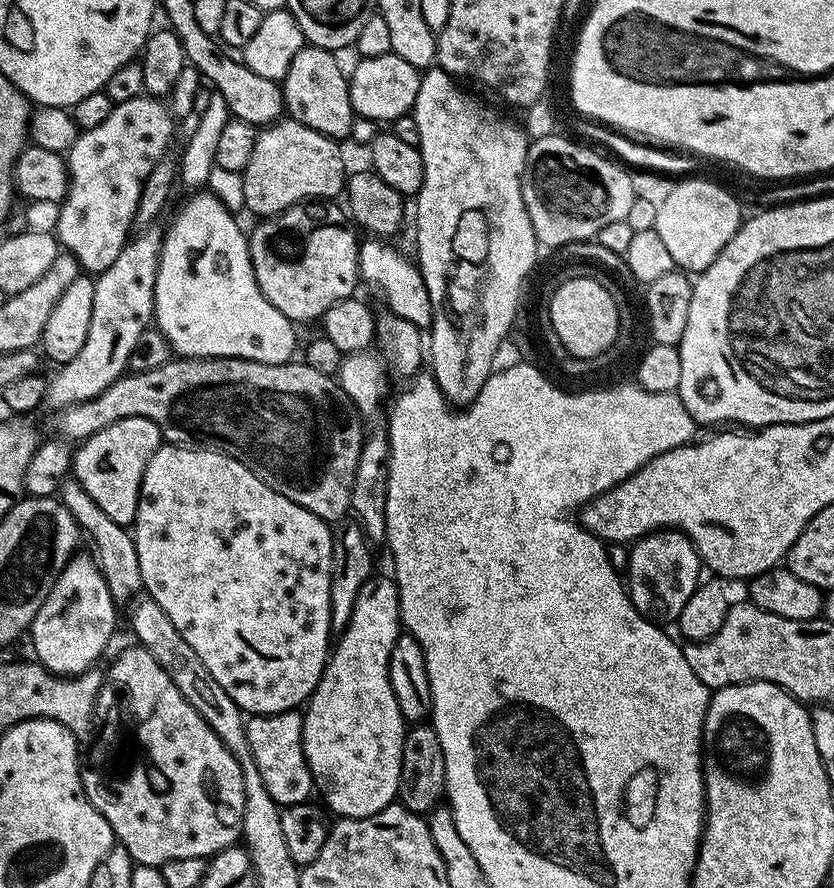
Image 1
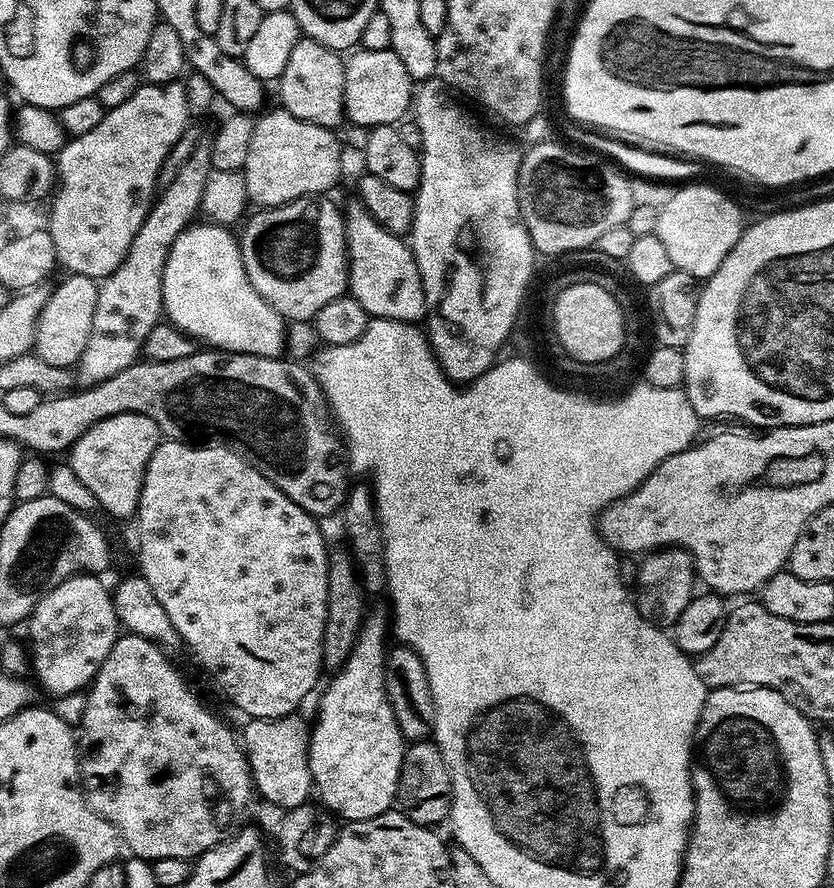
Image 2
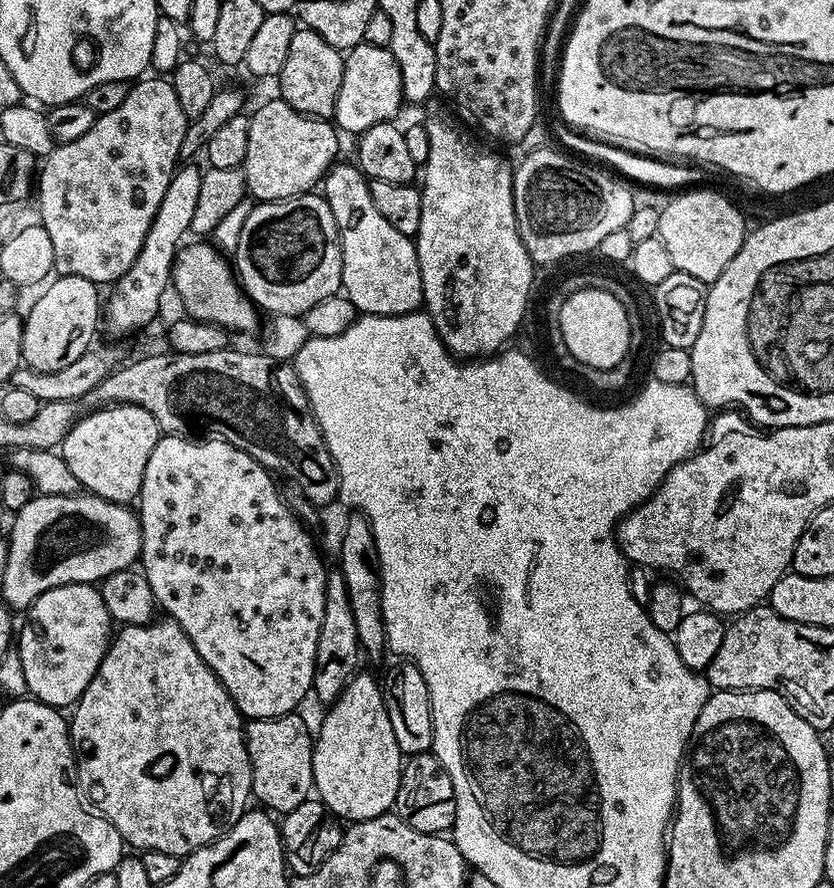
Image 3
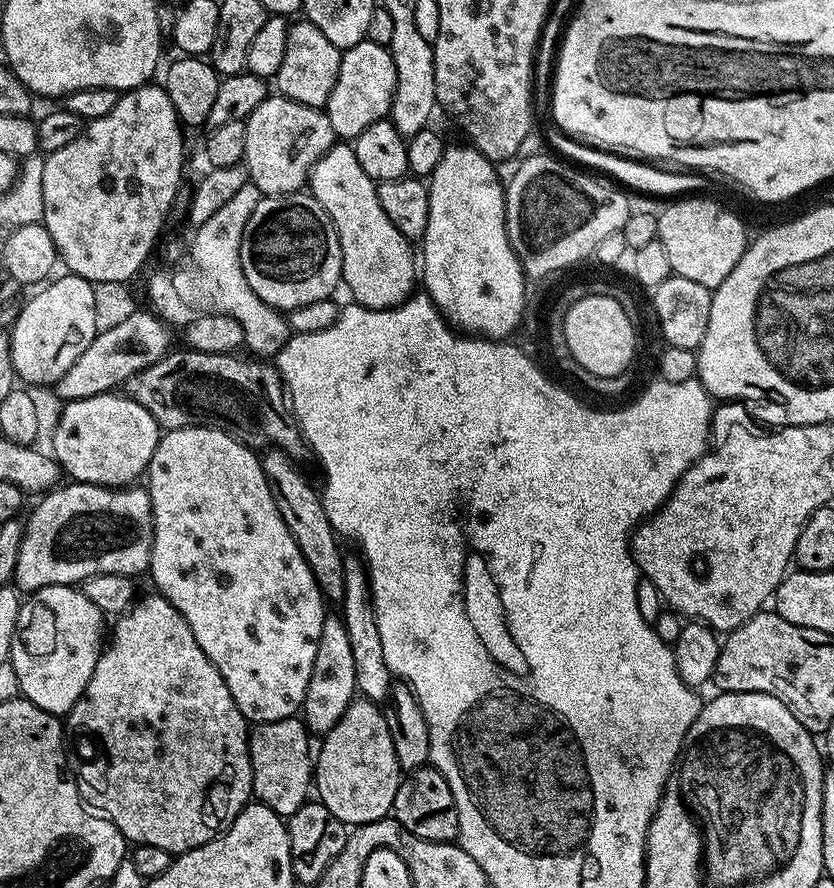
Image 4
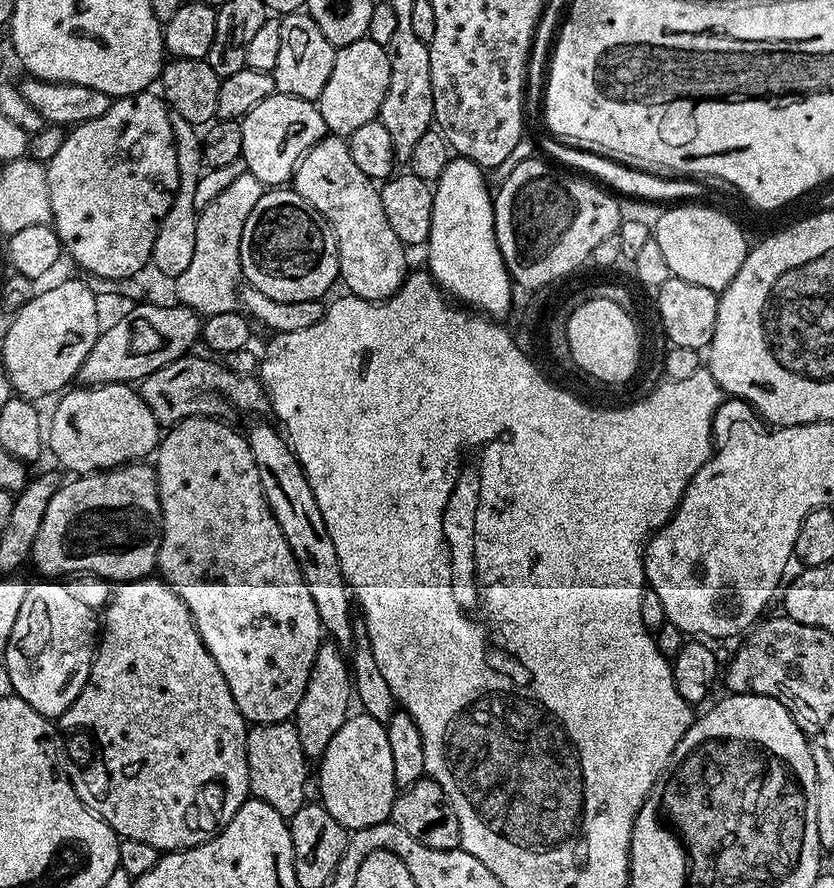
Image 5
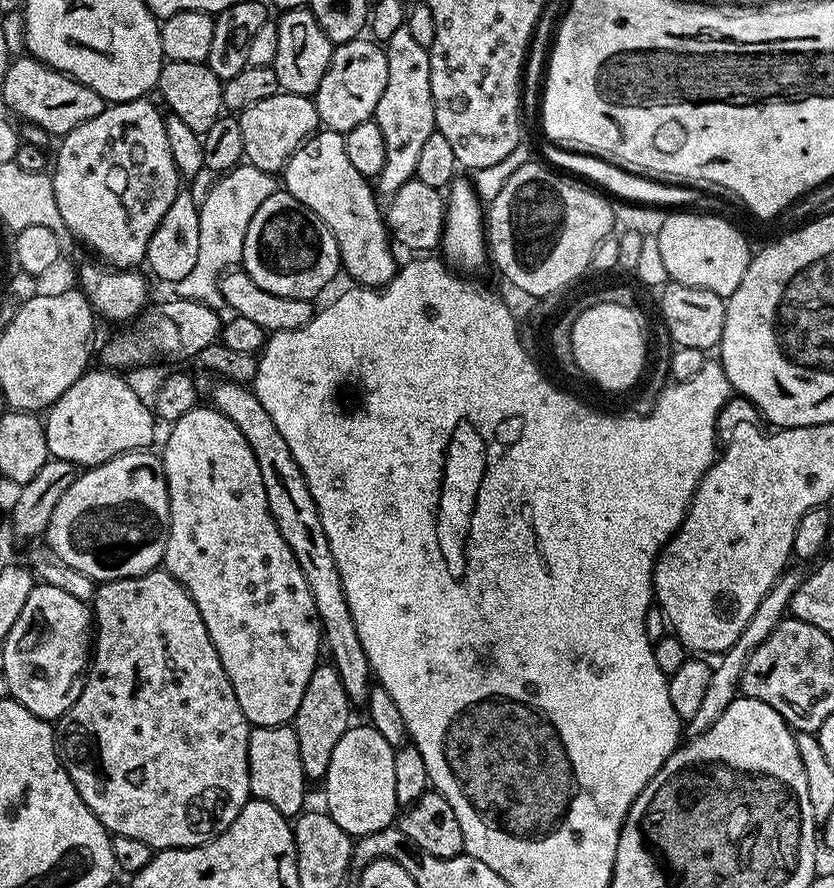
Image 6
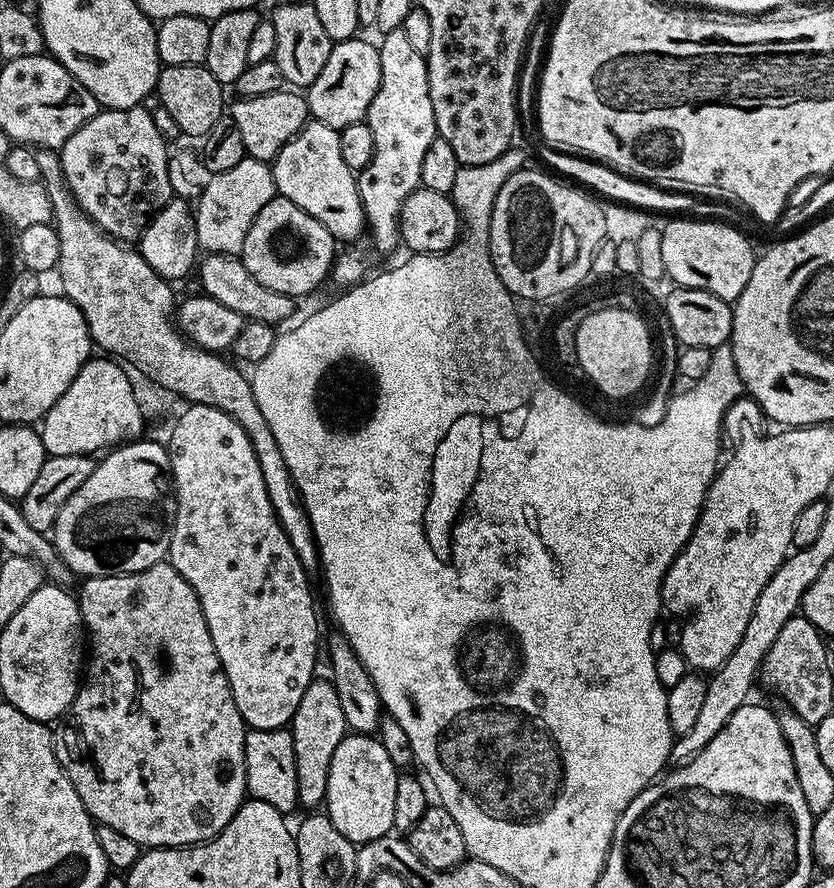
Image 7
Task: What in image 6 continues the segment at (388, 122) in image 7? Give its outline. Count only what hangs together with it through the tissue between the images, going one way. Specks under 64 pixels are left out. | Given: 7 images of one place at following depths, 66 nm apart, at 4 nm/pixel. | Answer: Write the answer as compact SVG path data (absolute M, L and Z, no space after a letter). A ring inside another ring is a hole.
M406 26L396 31L394 38L387 40L386 51L388 53L386 90L382 90L382 98L378 98L374 119L382 130L384 139L384 165L378 177L381 188L379 191L391 194L398 190L398 186L415 177L419 151L422 150L426 138L430 138L430 134L436 131L436 119L430 90L429 49L418 46L418 42L414 42Z

